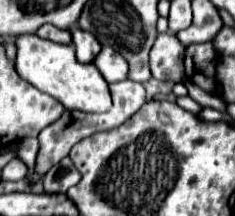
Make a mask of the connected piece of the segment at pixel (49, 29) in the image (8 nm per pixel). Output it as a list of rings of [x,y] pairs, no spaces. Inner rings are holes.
[[[42,25],[38,31],[36,31],[38,37],[44,37],[44,39],[50,39],[50,41],[56,41],[56,43],[66,43],[70,45],[70,29],[58,29],[54,25]]]

